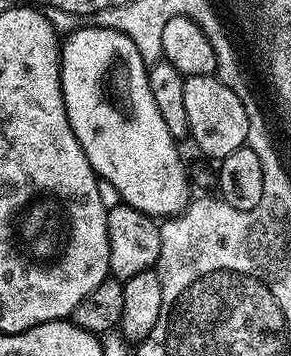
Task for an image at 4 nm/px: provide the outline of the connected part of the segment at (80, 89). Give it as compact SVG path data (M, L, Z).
M85 24L83 27L77 29L75 33L67 34L63 38L60 51L60 82L62 83L62 95L64 96L66 115L70 119L70 127L74 131L74 135L78 139L82 151L86 155L86 159L90 159L90 167L96 172L97 177L107 179L116 188L123 204L142 211L148 217L153 219L167 219L169 217L175 217L177 213L183 213L190 200L190 194L188 194L188 189L190 190L190 173L186 168L186 161L184 165L183 159L180 158L180 149L176 146L179 145L177 138L172 137L170 131L166 131L166 122L162 120L162 114L158 112L158 107L154 104L154 95L150 95L148 65L146 64L146 59L138 51L138 47L134 47L132 40L122 31L107 29L101 25L90 27Z

